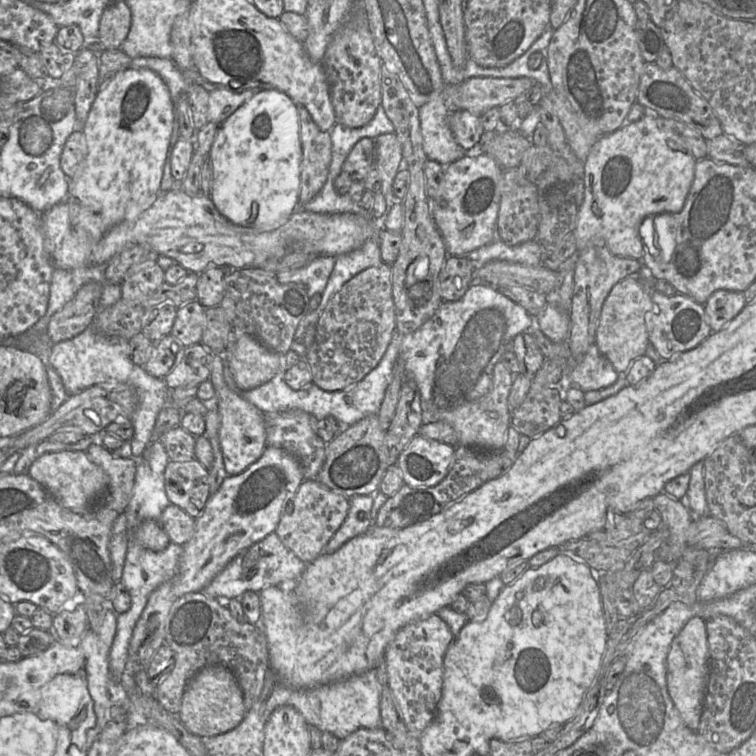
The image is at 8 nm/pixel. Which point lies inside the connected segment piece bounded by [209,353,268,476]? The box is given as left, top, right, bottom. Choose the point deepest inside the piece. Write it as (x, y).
(242, 434)

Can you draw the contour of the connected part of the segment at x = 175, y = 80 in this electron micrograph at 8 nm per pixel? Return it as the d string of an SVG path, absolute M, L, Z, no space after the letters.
M139 57L132 59L128 68L146 68L160 76L167 86L173 103L179 100L183 92L186 92L188 81L183 71L175 64L172 58Z

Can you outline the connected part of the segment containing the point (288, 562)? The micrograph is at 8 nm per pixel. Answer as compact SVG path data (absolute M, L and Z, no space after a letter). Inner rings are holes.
M273 532L239 552L202 592L214 599L224 598L223 604L225 604L230 599L239 600L246 591L259 593L269 586L278 586L283 581L298 580L306 566L307 564L285 547L277 534Z

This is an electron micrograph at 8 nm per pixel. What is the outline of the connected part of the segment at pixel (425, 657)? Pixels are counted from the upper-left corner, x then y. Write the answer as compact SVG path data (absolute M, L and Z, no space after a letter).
M437 615L402 627L384 653L388 686L401 710L409 734L419 739L436 715L442 696L444 657L454 640L449 626Z

